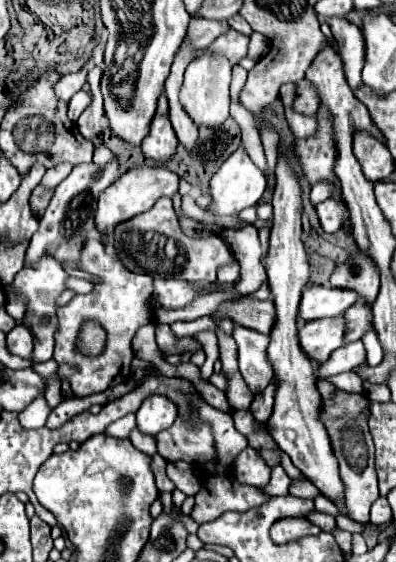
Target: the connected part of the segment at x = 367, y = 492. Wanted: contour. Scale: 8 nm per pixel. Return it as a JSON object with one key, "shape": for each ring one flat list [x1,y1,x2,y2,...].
{"shape":[[337,391,333,405,323,405,321,419,329,431,335,457,339,459,341,479,345,483,345,501,351,518,359,523,369,522,369,509,379,497,375,475,375,447,367,427,367,399,363,395,351,395]]}

